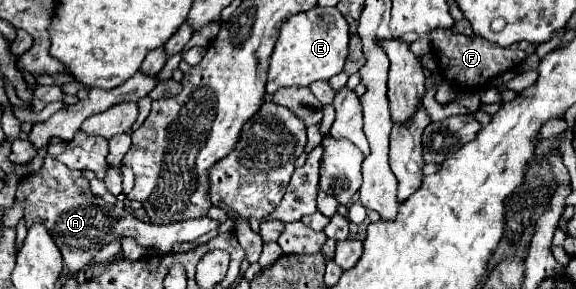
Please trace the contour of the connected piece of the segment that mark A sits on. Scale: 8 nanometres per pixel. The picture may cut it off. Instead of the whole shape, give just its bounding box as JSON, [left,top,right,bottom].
[16,157,220,273]

